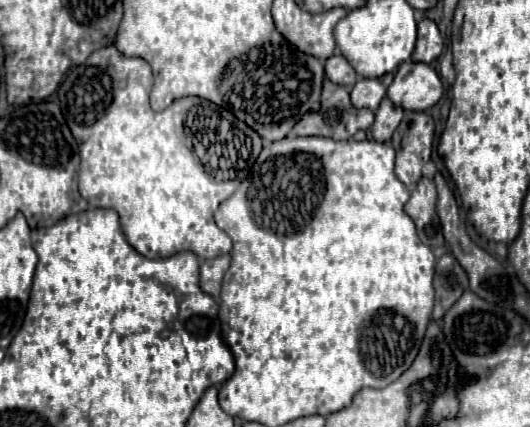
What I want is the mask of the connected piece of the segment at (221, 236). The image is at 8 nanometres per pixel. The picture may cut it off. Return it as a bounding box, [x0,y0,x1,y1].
[59,46,263,258]

